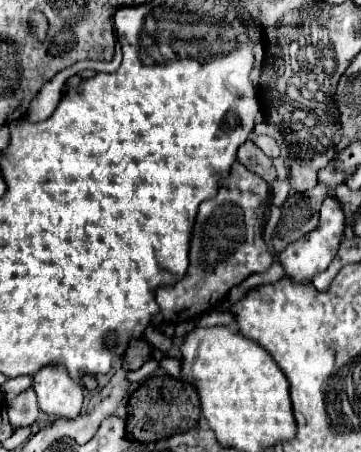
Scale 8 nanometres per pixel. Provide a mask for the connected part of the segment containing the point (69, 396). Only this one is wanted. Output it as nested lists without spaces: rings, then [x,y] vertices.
[[[46,365],[38,373],[34,373],[34,391],[38,397],[40,409],[50,415],[50,417],[64,417],[64,419],[74,419],[80,415],[82,407],[82,387],[78,381],[74,381],[64,365]]]

